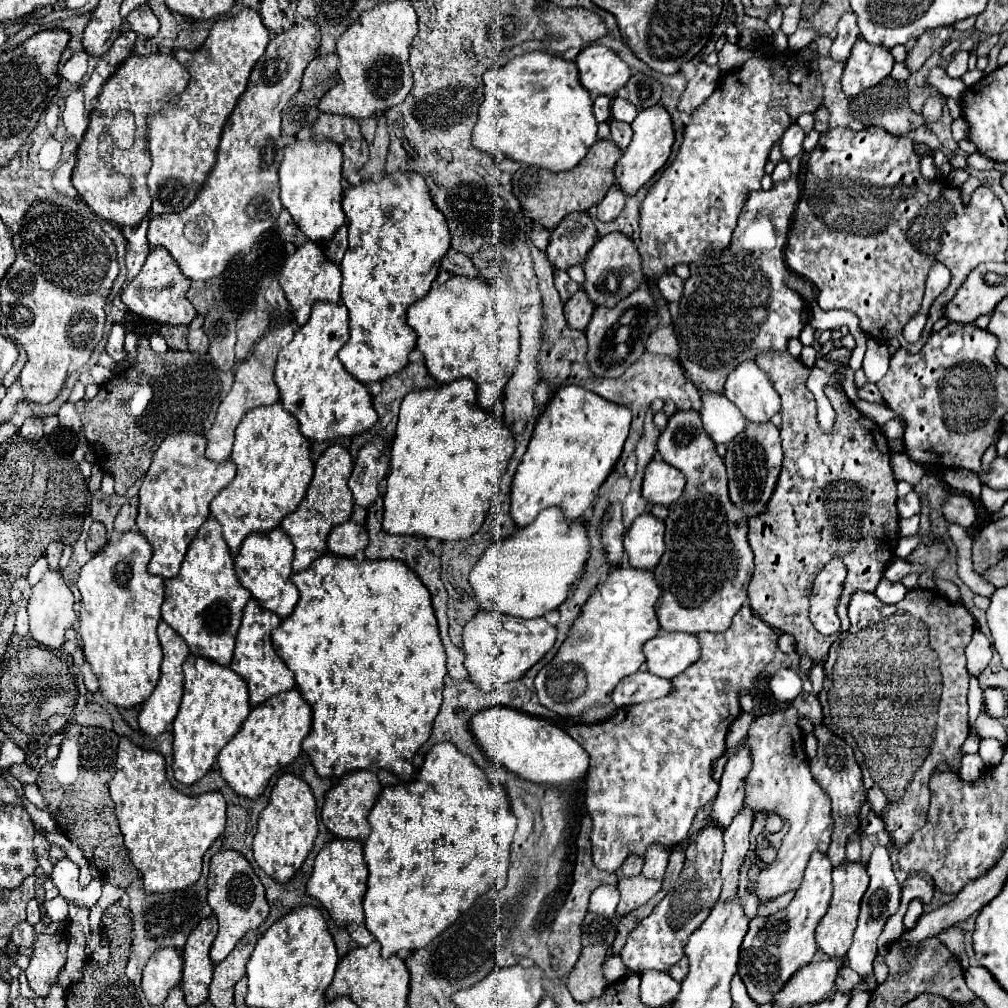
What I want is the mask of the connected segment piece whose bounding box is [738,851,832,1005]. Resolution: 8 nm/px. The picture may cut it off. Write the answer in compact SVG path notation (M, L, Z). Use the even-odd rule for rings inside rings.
M816 851L810 857L810 863L804 873L804 881L796 891L790 905L778 913L778 917L752 917L750 929L740 947L740 961L738 961L738 975L742 977L748 995L760 1005L770 1003L772 995L778 993L784 983L804 965L808 965L818 951L814 929L818 921L824 917L830 905L832 895L832 863L828 855Z

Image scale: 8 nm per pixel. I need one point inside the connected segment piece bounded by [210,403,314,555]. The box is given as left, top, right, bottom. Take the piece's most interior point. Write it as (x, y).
(274, 468)

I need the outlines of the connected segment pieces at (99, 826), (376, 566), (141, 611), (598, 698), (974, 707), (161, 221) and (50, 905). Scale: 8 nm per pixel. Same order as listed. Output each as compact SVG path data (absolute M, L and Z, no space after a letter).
M72 723L64 731L58 757L42 767L36 785L46 797L50 805L48 811L56 825L60 825L58 829L82 849L88 863L106 883L126 889L138 877L138 869L128 857L128 849L114 815L114 801L108 791L108 783L116 771L116 751L118 735L114 731Z
M324 553L322 557L318 557L306 571L292 573L290 581L298 587L300 601L294 607L292 615L282 619L282 623L272 631L272 643L274 643L274 649L278 651L278 655L288 665L288 669L294 673L294 679L302 691L302 697L310 703L310 707L314 711L312 731L302 741L302 751L310 757L310 761L320 777L342 777L348 771L356 771L356 769L370 769L370 771L388 769L394 775L398 775L400 780L412 781L416 777L413 765L414 753L430 737L432 721L436 719L440 705L442 705L442 689L444 689L442 679L446 675L446 653L444 653L444 647L442 647L442 641L438 635L438 623L436 623L434 609L432 609L430 591L426 591L424 583L418 577L414 577L414 573L402 561L396 561L396 559L356 561L350 557L330 555L330 553Z
M126 531L118 541L110 541L80 571L80 611L78 633L82 651L98 677L100 691L116 707L136 707L154 691L160 677L163 652L156 637L160 605L164 599L164 579L150 575L146 565L152 547L140 531Z
M626 565L616 567L584 603L552 661L538 671L536 689L540 703L564 719L574 719L592 707L608 705L614 687L640 669L644 663L642 645L660 629L654 613L658 595L660 589L652 571L636 571Z
M969 675L969 692L968 692L968 715L969 715L969 726L970 735L977 736L978 732L976 727L974 727L974 721L976 721L978 714L982 709L983 699L982 692L978 680Z
M298 21L292 29L276 35L264 55L256 61L246 91L228 117L216 153L216 167L210 171L198 197L182 211L156 215L150 219L148 243L160 245L176 259L182 273L192 281L218 277L228 261L242 251L250 251L256 239L268 231L282 209L278 167L282 161L280 113L288 99L300 89L308 63L320 47L320 31L312 21Z
M60 895L54 897L52 901L46 901L44 907L46 907L46 915L48 915L52 921L64 921L64 919L68 917L68 903L66 903L66 899L62 899Z

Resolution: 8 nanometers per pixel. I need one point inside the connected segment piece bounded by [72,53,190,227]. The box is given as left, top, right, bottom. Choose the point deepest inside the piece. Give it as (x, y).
(111, 163)

